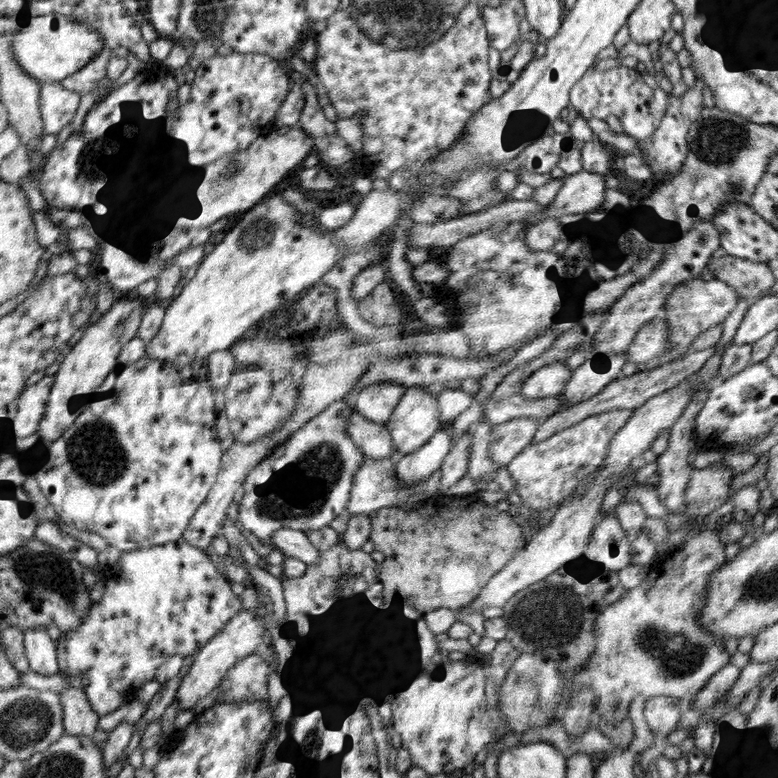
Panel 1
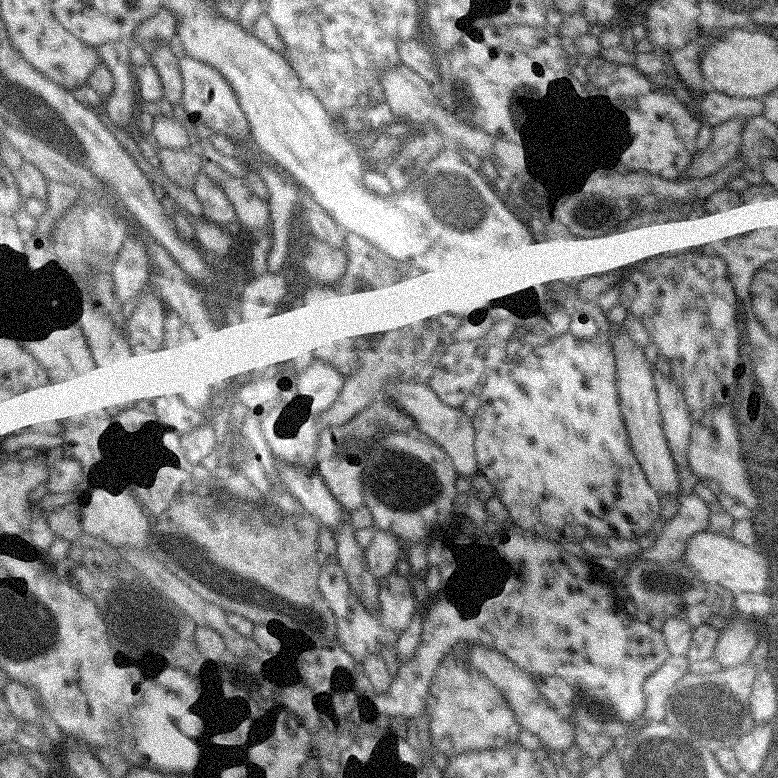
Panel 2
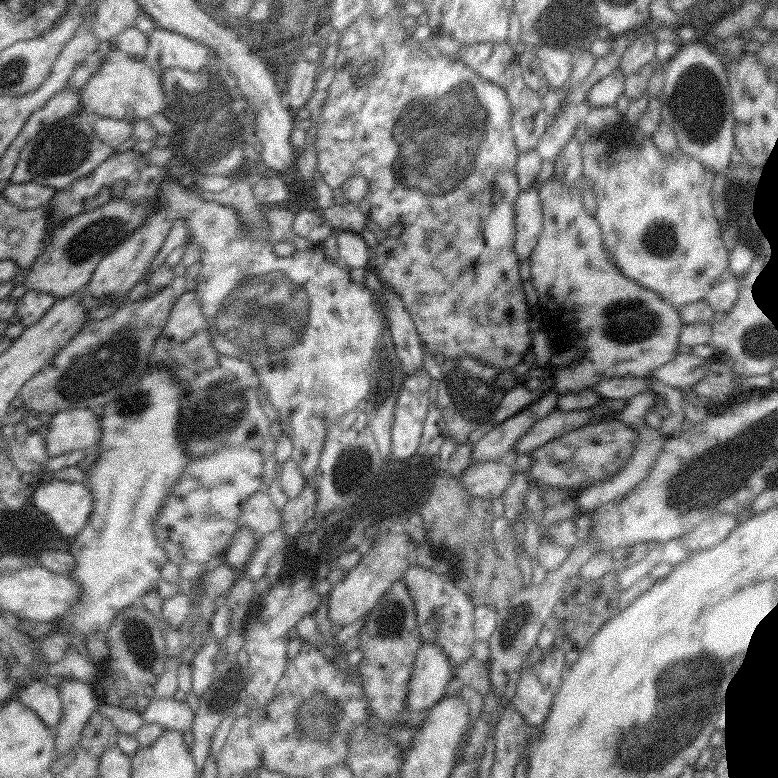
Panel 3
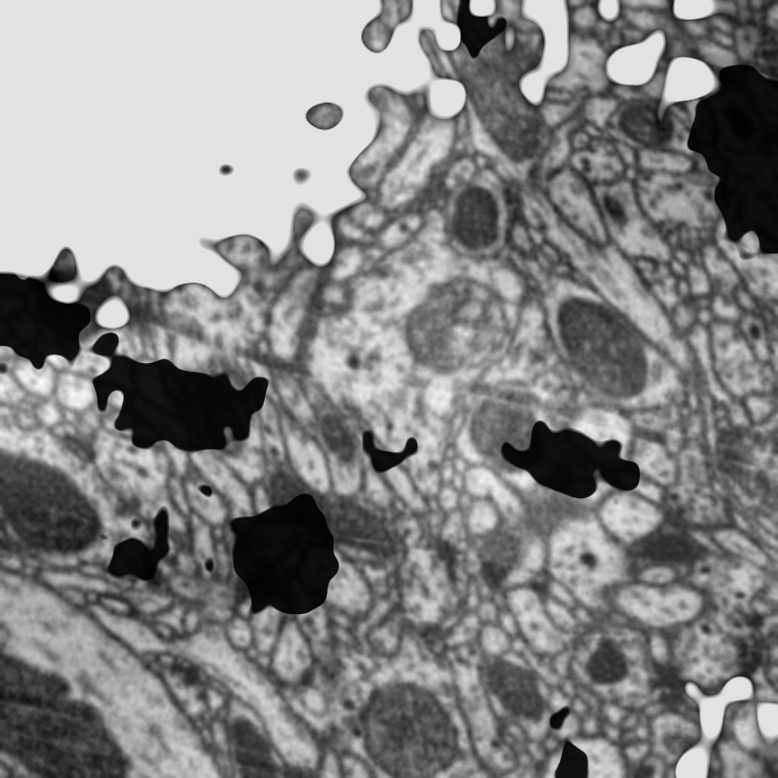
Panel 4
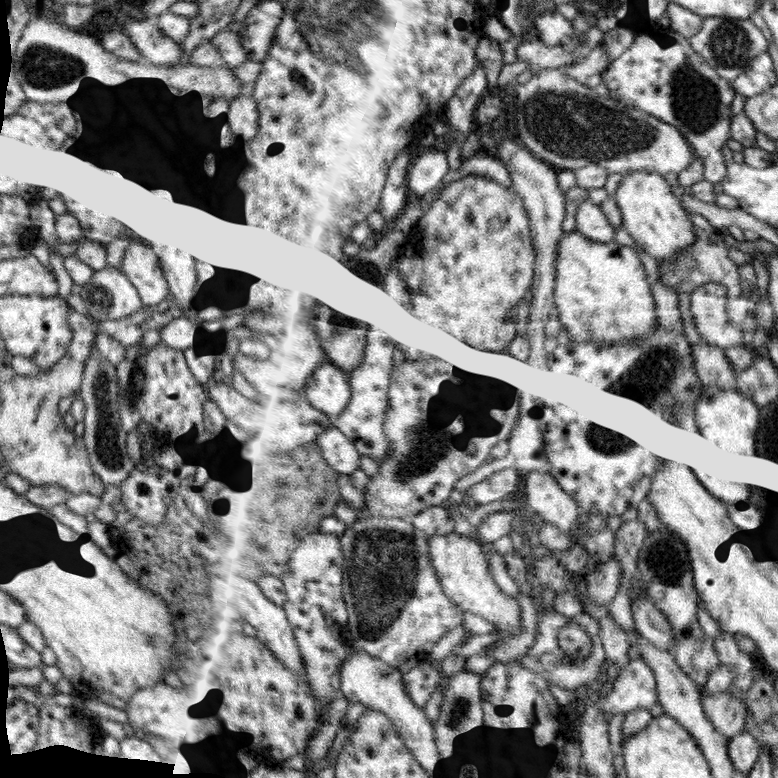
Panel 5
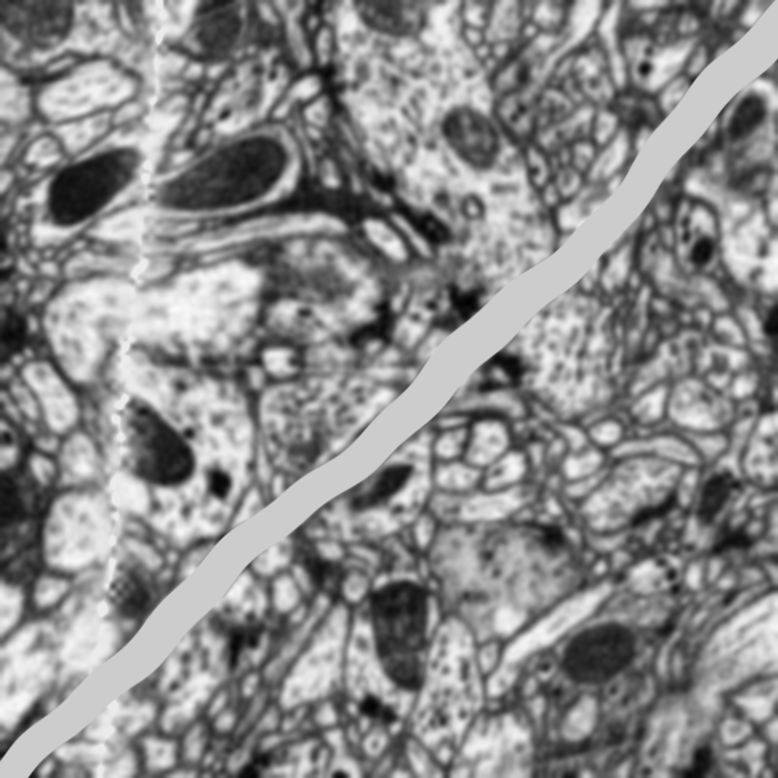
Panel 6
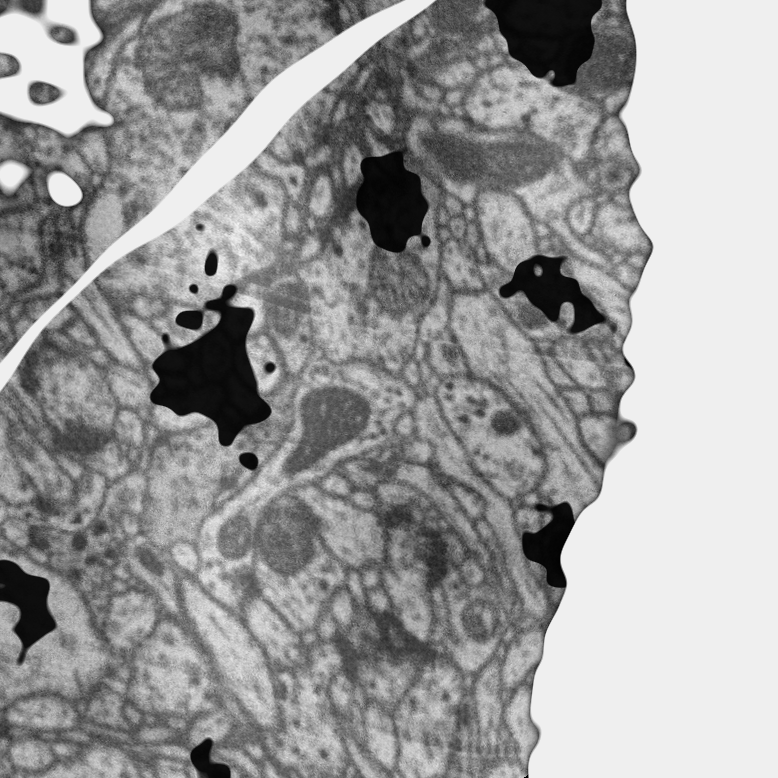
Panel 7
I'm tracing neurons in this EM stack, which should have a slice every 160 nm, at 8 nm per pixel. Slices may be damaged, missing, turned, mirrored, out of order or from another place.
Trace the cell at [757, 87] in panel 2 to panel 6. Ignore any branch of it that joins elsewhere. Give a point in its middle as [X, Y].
[87, 90]

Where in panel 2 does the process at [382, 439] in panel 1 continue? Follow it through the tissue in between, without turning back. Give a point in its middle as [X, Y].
[400, 343]

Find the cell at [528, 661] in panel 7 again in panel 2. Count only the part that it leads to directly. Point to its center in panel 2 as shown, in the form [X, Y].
[656, 686]

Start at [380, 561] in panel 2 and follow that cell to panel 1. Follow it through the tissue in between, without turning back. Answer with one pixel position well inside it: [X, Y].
[296, 544]

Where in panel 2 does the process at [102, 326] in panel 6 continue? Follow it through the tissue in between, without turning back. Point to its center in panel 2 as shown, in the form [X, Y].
[636, 398]

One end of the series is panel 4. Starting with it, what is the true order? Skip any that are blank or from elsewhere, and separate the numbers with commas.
4, 3, 7, 5, 6, 1, 2

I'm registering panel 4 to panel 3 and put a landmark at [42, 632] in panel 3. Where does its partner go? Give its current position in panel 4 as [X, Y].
[721, 636]

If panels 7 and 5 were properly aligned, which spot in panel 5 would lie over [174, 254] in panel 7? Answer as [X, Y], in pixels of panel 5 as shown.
[281, 219]

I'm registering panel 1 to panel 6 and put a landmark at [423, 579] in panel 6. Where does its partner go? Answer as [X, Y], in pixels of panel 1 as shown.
[370, 551]

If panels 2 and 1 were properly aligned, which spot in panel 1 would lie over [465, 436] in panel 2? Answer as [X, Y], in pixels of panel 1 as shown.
[225, 462]

